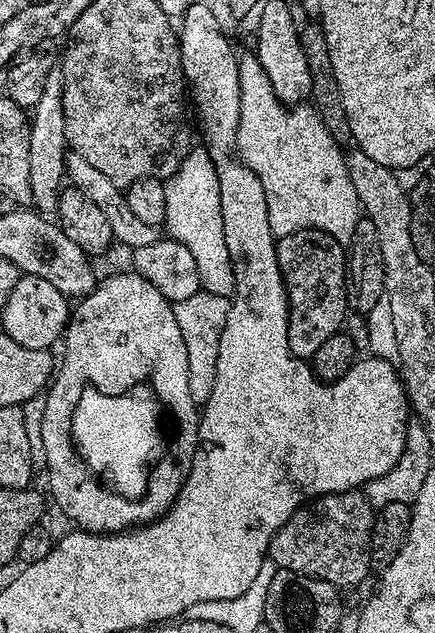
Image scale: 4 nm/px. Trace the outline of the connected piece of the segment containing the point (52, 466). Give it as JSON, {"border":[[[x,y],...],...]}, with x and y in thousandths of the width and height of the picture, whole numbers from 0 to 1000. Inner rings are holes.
{"border":[[[287,427],[276,430],[269,436],[248,436],[223,447],[218,458],[202,468],[191,469],[182,476],[184,480],[163,488],[161,504],[156,507],[154,520],[143,532],[143,545],[147,543],[147,564],[136,564],[133,580],[126,583],[124,592],[99,621],[106,629],[106,648],[97,648],[97,711],[106,711],[106,757],[110,757],[110,777],[108,782],[122,784],[129,788],[129,796],[168,821],[168,829],[182,831],[191,839],[198,840],[225,840],[232,844],[264,844],[294,836],[317,834],[336,828],[347,828],[352,821],[363,820],[386,807],[398,793],[405,791],[411,784],[418,768],[428,761],[432,754],[432,744],[441,735],[441,725],[451,722],[455,712],[455,703],[462,700],[460,692],[460,659],[464,656],[462,646],[446,635],[446,629],[437,629],[437,583],[432,583],[432,573],[428,567],[428,540],[418,540],[418,521],[409,521],[409,502],[400,502],[400,485],[372,464],[363,464],[363,458],[354,458],[354,452],[345,452],[345,445],[336,445],[336,439],[326,439],[315,430],[301,427]],[[340,594],[340,600],[349,605],[347,618],[354,621],[361,633],[379,646],[386,645],[395,649],[395,657],[405,662],[405,697],[384,708],[382,712],[352,731],[340,747],[340,766],[336,774],[324,784],[310,787],[299,784],[283,784],[269,777],[260,777],[251,766],[232,761],[223,754],[214,752],[202,739],[193,733],[193,725],[184,720],[184,716],[175,712],[175,700],[166,695],[166,662],[170,660],[170,641],[179,641],[179,629],[193,619],[195,613],[209,610],[228,613],[244,619],[264,619],[269,622],[283,622],[297,616],[315,611],[313,600],[331,600]]]}

